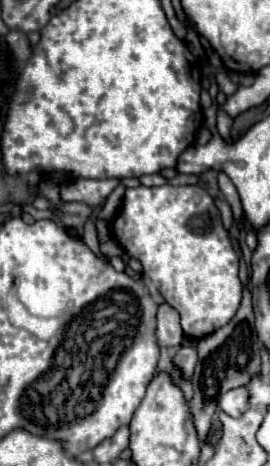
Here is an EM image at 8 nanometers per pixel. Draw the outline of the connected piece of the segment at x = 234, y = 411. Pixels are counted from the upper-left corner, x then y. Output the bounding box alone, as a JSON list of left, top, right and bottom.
[218,387,250,417]

